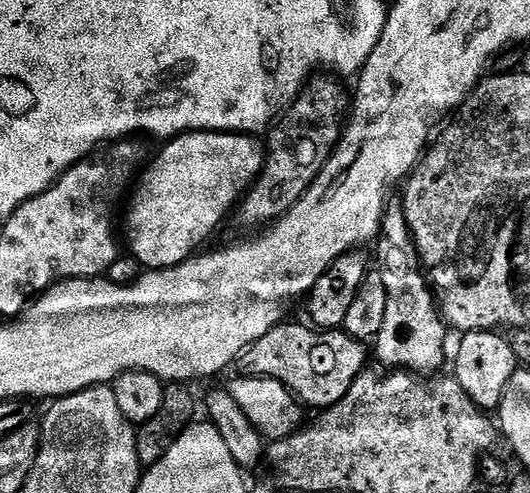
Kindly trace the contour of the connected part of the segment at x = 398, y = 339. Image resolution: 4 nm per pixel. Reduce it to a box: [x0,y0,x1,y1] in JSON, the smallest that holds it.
[372,205,448,376]

